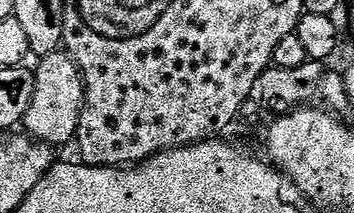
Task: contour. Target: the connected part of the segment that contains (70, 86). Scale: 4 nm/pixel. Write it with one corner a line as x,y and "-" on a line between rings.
65,50
53,51
51,55
41,56
37,60
36,74
34,76
34,92
32,105
28,105
28,113
23,117
21,126
25,134
39,143
59,145
75,138
80,125
80,113
84,105
84,81
74,60
66,54

